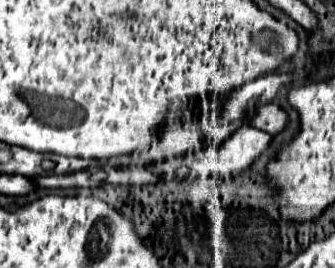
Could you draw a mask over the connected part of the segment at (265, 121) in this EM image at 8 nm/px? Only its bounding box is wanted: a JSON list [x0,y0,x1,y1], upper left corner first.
[251,104,289,134]

